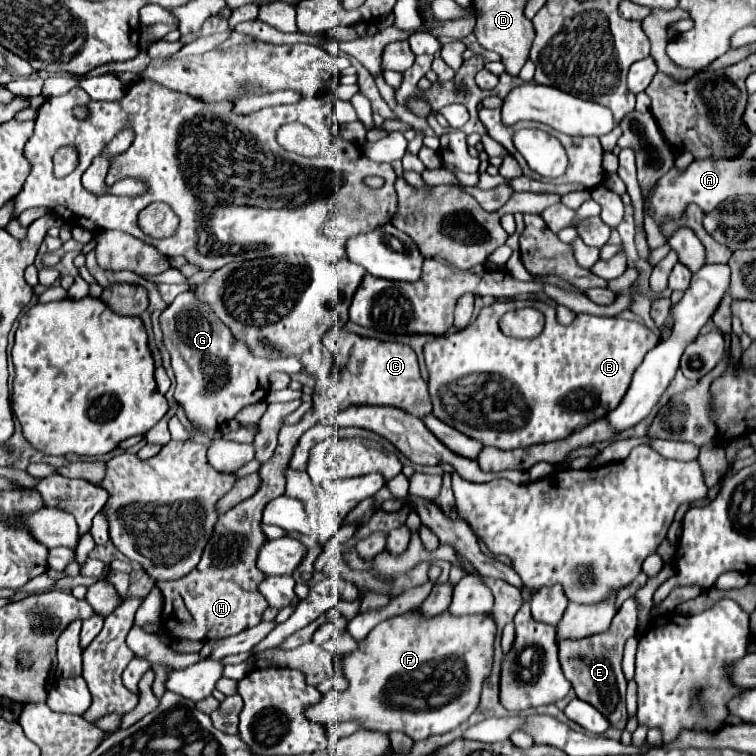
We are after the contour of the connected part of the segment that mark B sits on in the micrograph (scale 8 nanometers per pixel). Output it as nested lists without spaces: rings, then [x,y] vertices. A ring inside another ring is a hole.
[[[542,300],[496,302],[488,308],[482,308],[478,318],[462,332],[438,336],[424,346],[424,358],[430,372],[428,388],[434,406],[432,414],[462,434],[480,440],[484,446],[496,446],[500,450],[554,442],[612,412],[622,402],[636,366],[656,344],[658,336],[652,330],[648,330],[644,324],[624,318],[606,318],[578,312],[570,326],[562,326],[556,322],[554,306]],[[522,306],[534,306],[546,316],[546,326],[540,336],[518,340],[502,334],[498,326],[500,316],[506,310]]]

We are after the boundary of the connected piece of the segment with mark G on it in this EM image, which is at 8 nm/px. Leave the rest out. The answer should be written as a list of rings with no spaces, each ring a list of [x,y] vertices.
[[[194,292],[178,294],[160,314],[160,324],[176,376],[174,398],[184,408],[188,420],[202,430],[216,430],[226,420],[232,420],[244,406],[264,400],[270,372],[282,370],[298,374],[302,370],[298,358],[254,358]]]

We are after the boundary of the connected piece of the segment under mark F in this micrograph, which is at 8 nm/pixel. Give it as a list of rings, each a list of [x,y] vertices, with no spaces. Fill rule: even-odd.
[[[412,610],[388,618],[358,642],[358,650],[346,654],[342,672],[350,682],[348,690],[330,690],[320,704],[306,710],[306,716],[326,726],[358,720],[364,730],[398,730],[416,742],[450,732],[478,706],[482,682],[492,664],[494,634],[496,624],[490,614],[450,616],[442,612],[436,618],[420,620]]]

